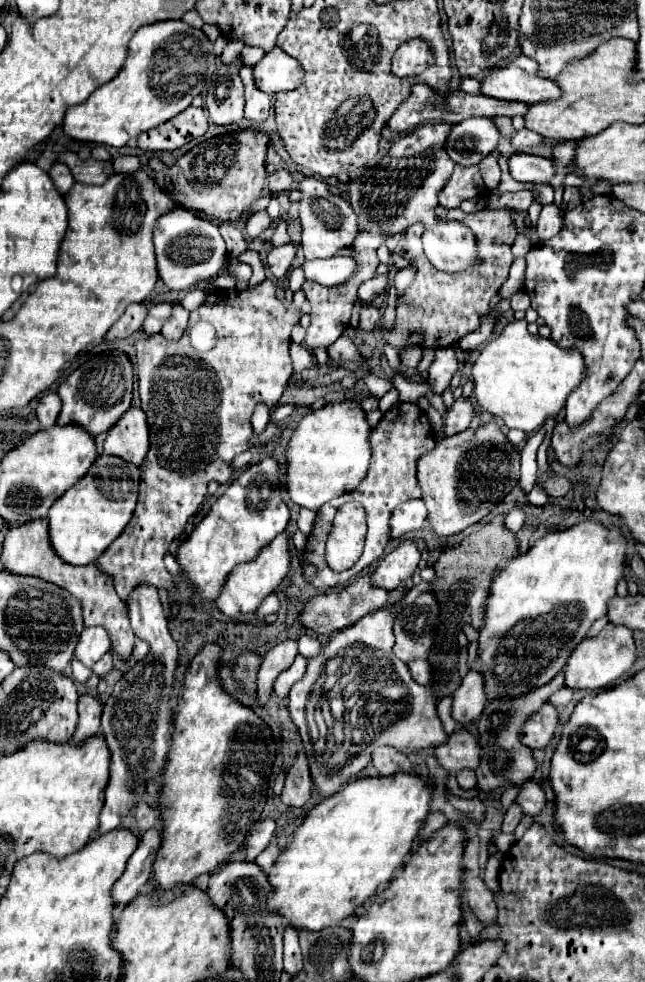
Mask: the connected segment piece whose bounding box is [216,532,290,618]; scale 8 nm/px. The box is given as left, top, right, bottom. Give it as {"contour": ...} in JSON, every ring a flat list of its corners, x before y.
{"contour":[[278,534,250,564,238,564,230,576,226,576,226,584,222,584,222,592,216,600,216,608,226,616,240,616,240,614,252,614,260,602,274,592,276,586,282,584,290,570,290,554,288,554,288,534]]}

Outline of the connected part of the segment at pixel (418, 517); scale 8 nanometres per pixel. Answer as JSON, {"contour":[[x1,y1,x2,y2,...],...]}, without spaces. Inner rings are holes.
{"contour":[[408,500,394,508,390,516,390,540,402,538,408,532,422,530,426,526,426,506,422,500]]}

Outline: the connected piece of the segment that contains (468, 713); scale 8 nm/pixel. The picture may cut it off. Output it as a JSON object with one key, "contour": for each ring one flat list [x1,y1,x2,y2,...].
{"contour":[[470,670,452,696,452,718,462,728,466,728,474,720,478,720,484,704,486,704,484,680,482,680,480,672]]}

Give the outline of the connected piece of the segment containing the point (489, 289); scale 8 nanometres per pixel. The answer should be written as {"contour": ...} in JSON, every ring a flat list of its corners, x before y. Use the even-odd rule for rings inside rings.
{"contour":[[436,208,436,216,440,220,460,220,466,224,476,240,478,240,478,260,476,268,466,268,466,272,440,272,436,270,424,256,424,252,416,248,404,250,404,256,408,258,410,266,416,268,416,278,410,284,408,292,396,300,396,320,394,326,388,328,384,324,384,318,380,318,380,312,376,306,362,308,360,312,360,324,358,328,364,332,372,332,376,326,380,326,384,334,384,342,392,344,398,352,410,346,424,346,424,348,448,348,454,342,458,342,462,336,474,332,480,328,480,318,490,314,490,298,500,290,500,286,508,280,508,270,514,260,510,246,516,238,516,226,512,222,510,210,480,210,474,214,460,212,460,218,456,218,456,210,444,210]]}

